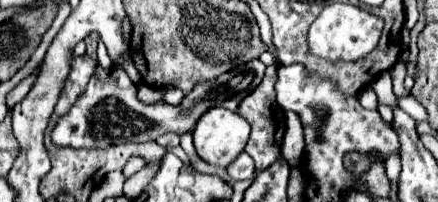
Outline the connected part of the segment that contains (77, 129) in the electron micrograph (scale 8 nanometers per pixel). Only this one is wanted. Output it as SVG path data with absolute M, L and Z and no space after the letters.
M255 59L219 75L213 81L195 85L195 89L187 97L183 97L181 107L173 107L167 103L157 103L147 107L137 99L137 87L129 81L125 71L115 67L111 69L97 67L95 75L87 83L85 93L75 101L73 109L69 109L69 113L59 119L51 137L53 137L53 143L61 147L71 145L71 147L85 147L85 149L105 149L109 145L125 143L127 139L133 139L137 143L153 141L167 131L187 133L195 127L197 119L211 107L225 107L235 111L241 105L241 101L249 93L253 93L255 87L261 83L263 73L265 73L265 65L259 59Z

